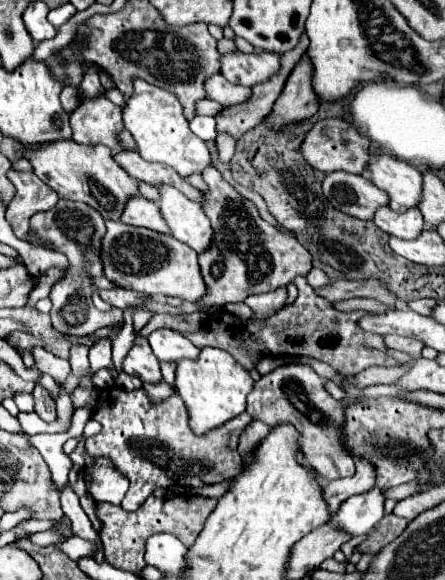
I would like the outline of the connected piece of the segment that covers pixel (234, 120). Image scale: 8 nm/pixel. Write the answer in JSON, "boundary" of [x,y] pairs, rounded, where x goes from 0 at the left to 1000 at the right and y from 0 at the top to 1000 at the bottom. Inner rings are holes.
{"boundary":[[[683,57],[670,78],[634,95],[634,119],[629,126],[620,126],[620,133],[607,133],[602,140],[593,140],[593,147],[566,150],[566,164],[548,178],[499,184],[499,191],[490,191],[481,202],[485,226],[512,229],[526,240],[539,240],[557,222],[575,219],[611,191],[611,181],[629,167],[638,140],[647,136],[665,105],[688,91],[692,78],[697,78],[697,67]]]}

